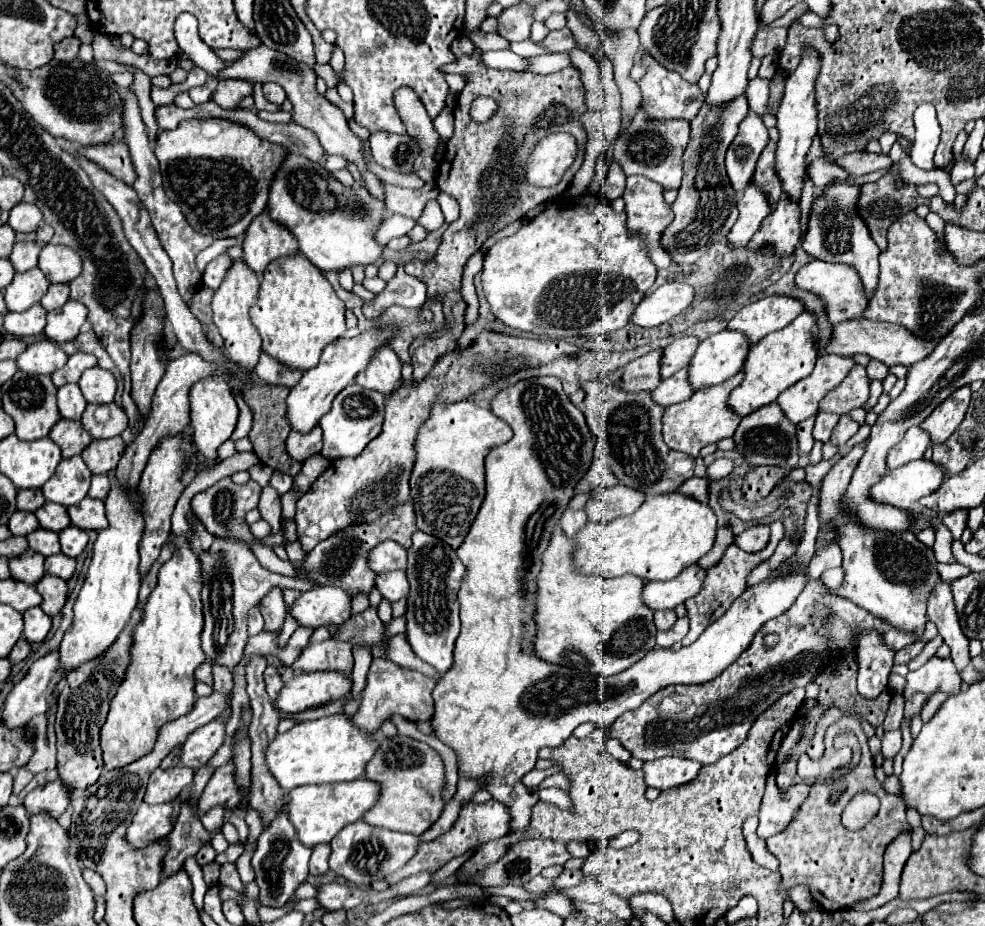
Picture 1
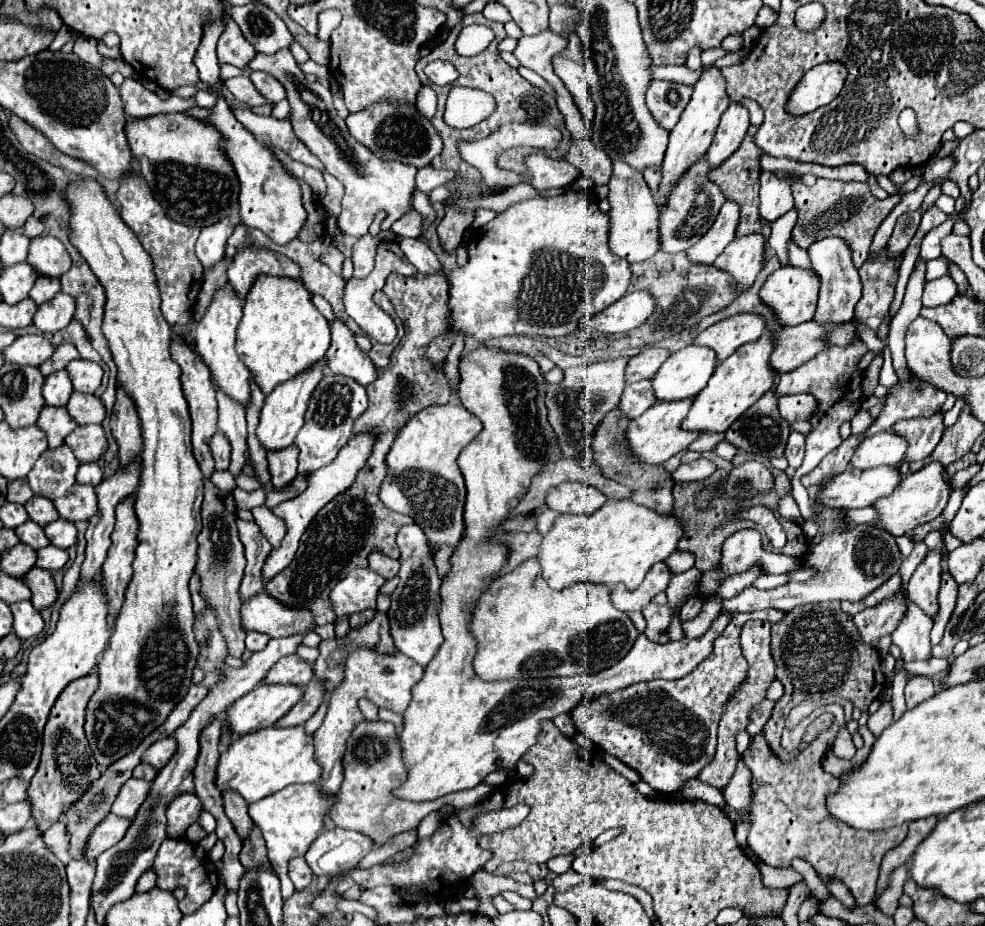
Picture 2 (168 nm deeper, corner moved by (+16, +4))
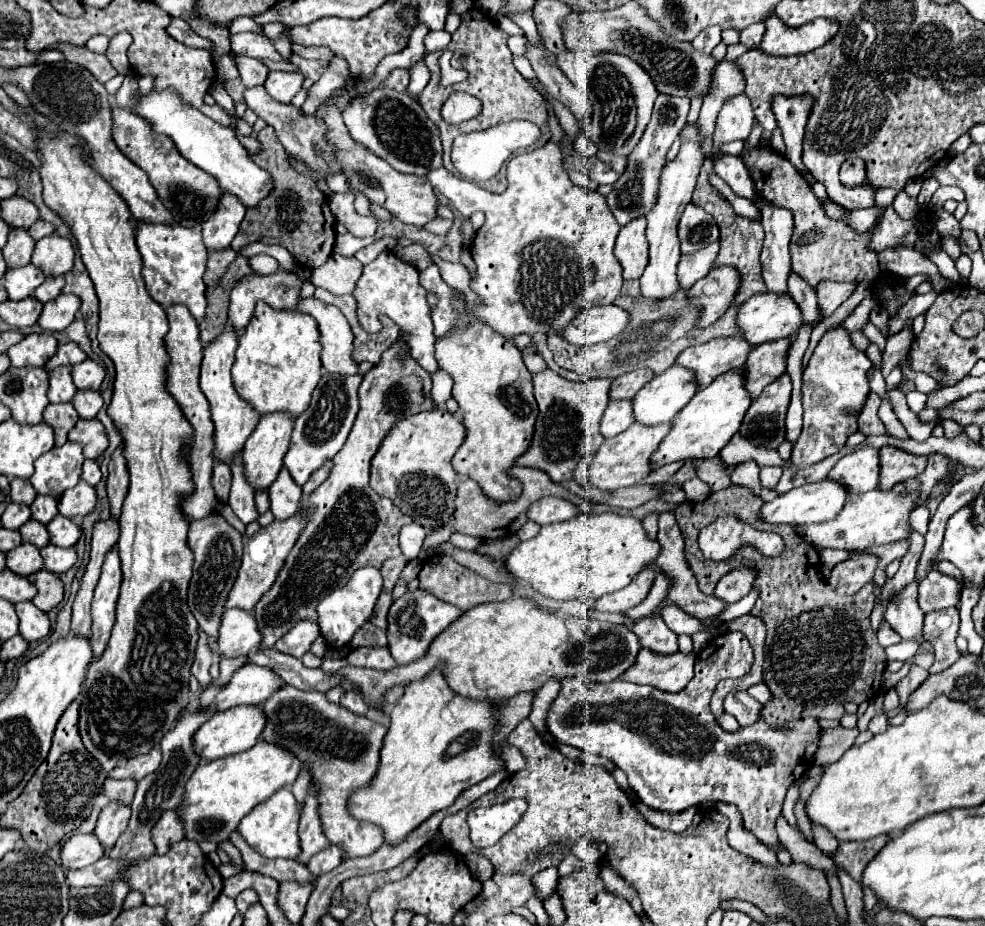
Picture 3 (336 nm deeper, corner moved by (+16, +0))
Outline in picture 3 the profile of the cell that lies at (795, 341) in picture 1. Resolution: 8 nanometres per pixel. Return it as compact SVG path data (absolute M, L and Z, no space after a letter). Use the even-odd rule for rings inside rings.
M736 368L718 376L710 386L698 390L696 396L682 408L682 412L672 420L672 428L668 436L664 436L660 448L650 458L650 468L656 470L664 464L678 460L702 460L714 458L718 452L730 442L730 438L738 432L742 418L750 406L750 396L744 390L744 370Z

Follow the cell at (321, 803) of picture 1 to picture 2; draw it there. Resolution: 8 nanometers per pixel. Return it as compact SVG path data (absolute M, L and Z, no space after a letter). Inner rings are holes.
M290 784L282 788L280 792L274 792L272 796L266 796L264 800L258 800L248 806L250 818L260 826L262 836L268 846L268 858L276 866L280 880L282 880L282 896L284 902L294 894L294 884L288 878L288 860L302 856L308 852L310 844L316 840L316 836L324 830L324 820L336 804L336 794L326 794L318 784Z

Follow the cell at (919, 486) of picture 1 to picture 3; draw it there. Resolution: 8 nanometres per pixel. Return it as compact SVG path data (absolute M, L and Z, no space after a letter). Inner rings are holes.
M822 480L822 482L814 482L814 484L804 484L804 486L798 486L786 494L780 494L776 496L772 502L766 502L760 512L758 512L758 518L764 520L764 522L770 522L770 524L814 524L814 522L828 522L832 520L840 508L844 506L846 502L846 496L848 496L848 490L840 488L842 484L836 484L832 480Z

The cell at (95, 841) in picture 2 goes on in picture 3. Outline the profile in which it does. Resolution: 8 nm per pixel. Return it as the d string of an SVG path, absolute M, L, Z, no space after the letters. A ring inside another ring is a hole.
M72 834L62 844L60 864L68 870L78 870L94 864L100 856L104 856L104 848L94 834Z

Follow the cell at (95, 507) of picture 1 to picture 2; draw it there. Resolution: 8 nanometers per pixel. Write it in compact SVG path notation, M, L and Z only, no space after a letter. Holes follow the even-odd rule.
M74 484L72 492L68 496L62 496L60 500L54 500L54 506L60 514L60 518L78 522L78 520L90 520L96 514L96 494L92 486Z

